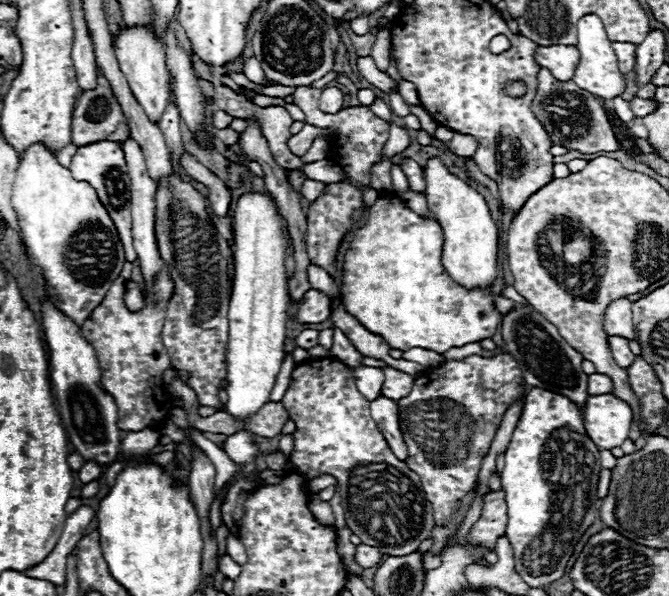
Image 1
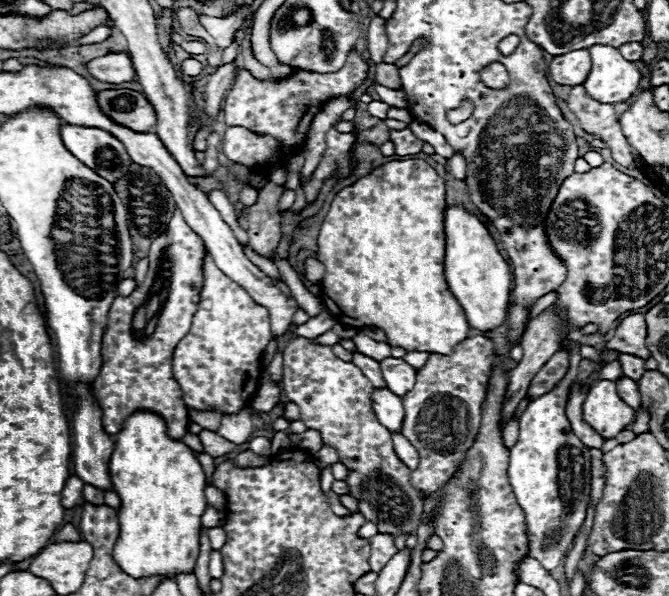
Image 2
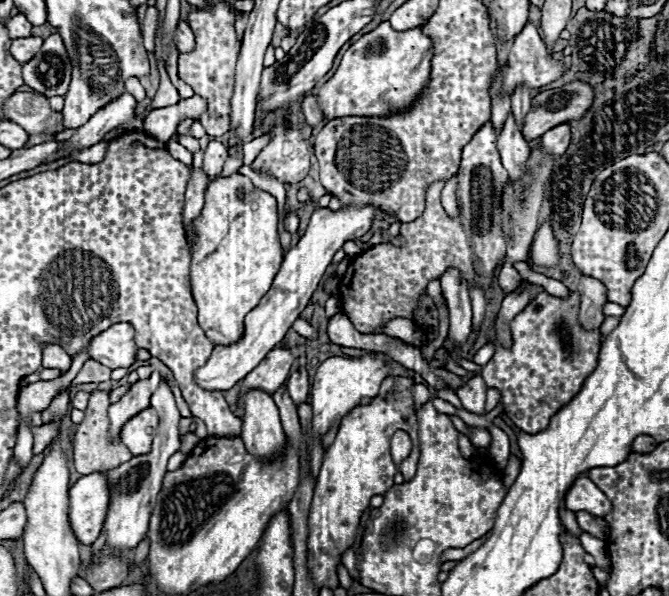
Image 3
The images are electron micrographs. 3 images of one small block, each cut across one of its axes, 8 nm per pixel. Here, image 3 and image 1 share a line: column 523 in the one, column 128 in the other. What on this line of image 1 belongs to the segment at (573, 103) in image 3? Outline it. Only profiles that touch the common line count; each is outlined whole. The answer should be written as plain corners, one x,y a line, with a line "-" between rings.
98,74
98,86
94,90
84,92
78,98
78,104
74,108
72,114
72,144
76,144
78,148
84,144
94,144
100,140
108,140
108,142
120,142
124,138
128,138
130,130
128,130
128,122
126,116
120,110
118,100
114,98
108,82
102,78
102,74

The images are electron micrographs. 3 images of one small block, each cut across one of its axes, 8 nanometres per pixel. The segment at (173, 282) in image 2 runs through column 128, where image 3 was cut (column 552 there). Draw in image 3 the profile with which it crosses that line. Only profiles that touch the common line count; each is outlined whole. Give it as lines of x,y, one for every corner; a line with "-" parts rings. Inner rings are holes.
540,292
512,322
512,348
504,350
494,332
488,332
491,343
483,346
473,357
473,362
484,366
482,378
490,388
502,392
500,402
505,415
522,432
536,434
544,430
550,418
570,402
582,388
586,376
596,368
600,350
600,330
584,330
578,322
580,294
570,292
566,300
-
493,344
496,344
496,352
-
494,354
494,356
493,356
-
564,364
564,368
562,368

